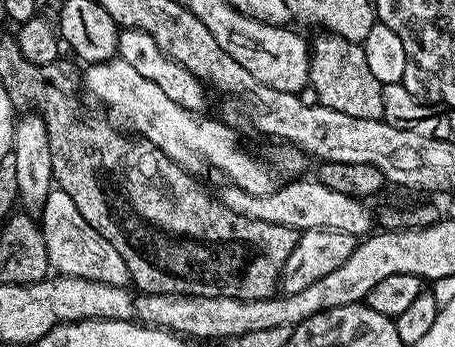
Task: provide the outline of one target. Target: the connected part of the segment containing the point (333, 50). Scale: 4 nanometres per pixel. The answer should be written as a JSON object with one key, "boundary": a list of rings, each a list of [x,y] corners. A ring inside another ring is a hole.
{"boundary":[[[318,32],[309,43],[310,80],[308,86],[315,90],[321,105],[336,112],[345,112],[347,116],[356,116],[359,120],[382,120],[384,116],[383,84],[368,69],[368,60],[364,56],[361,42],[344,40],[329,32]]]}

